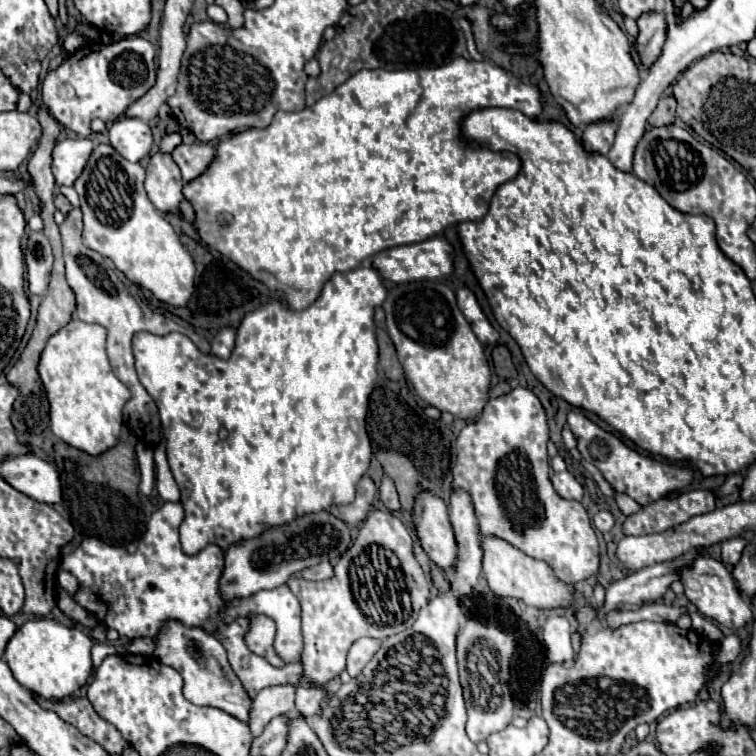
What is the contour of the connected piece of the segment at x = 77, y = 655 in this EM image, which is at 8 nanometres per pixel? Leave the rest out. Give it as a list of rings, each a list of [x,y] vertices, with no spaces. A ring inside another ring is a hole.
[[[34,618],[26,620],[10,638],[4,660],[24,688],[48,700],[62,700],[76,694],[92,676],[92,644],[92,638],[78,628],[68,628],[52,618]]]

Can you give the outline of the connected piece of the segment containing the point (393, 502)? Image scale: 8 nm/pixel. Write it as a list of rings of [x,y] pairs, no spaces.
[[[384,476],[382,482],[380,482],[380,500],[384,502],[384,506],[386,506],[388,510],[392,510],[392,512],[400,510],[398,492],[396,492],[396,488],[394,488],[394,482],[392,482],[388,476]]]

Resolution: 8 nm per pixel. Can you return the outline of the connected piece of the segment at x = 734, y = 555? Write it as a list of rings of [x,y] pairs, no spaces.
[[[730,538],[730,540],[726,540],[722,544],[722,562],[734,566],[740,560],[740,554],[742,554],[744,546],[746,546],[744,538]]]

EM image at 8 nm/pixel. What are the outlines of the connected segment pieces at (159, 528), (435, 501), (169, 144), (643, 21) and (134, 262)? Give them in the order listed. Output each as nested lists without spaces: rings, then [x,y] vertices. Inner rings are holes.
[[[164,502],[147,522],[147,530],[138,540],[136,554],[128,554],[122,546],[110,546],[98,538],[84,538],[82,544],[62,558],[62,568],[74,574],[80,582],[80,592],[74,600],[110,628],[118,630],[122,638],[146,638],[154,636],[164,620],[180,620],[186,626],[206,628],[216,634],[220,626],[226,626],[242,616],[264,614],[276,622],[274,650],[284,662],[298,662],[302,656],[302,632],[300,632],[300,604],[288,586],[274,590],[260,590],[242,602],[222,602],[218,582],[224,570],[224,550],[216,544],[202,548],[198,554],[188,556],[180,548],[178,528],[182,524],[184,510],[180,502]],[[96,598],[108,606],[108,610],[96,608]]]
[[[420,492],[414,504],[412,522],[430,560],[446,572],[452,570],[458,558],[458,546],[444,500],[432,492]]]
[[[164,134],[162,142],[160,142],[160,150],[162,152],[172,152],[180,144],[182,144],[182,138],[178,134]]]
[[[656,10],[650,14],[642,14],[642,18],[638,18],[636,22],[640,28],[636,48],[642,56],[642,64],[650,66],[662,52],[662,44],[666,40],[666,18]]]
[[[96,144],[84,172],[74,182],[84,214],[84,246],[110,258],[134,284],[148,288],[158,300],[184,306],[194,292],[194,260],[174,228],[152,206],[144,190],[146,170],[122,158],[110,144]]]

